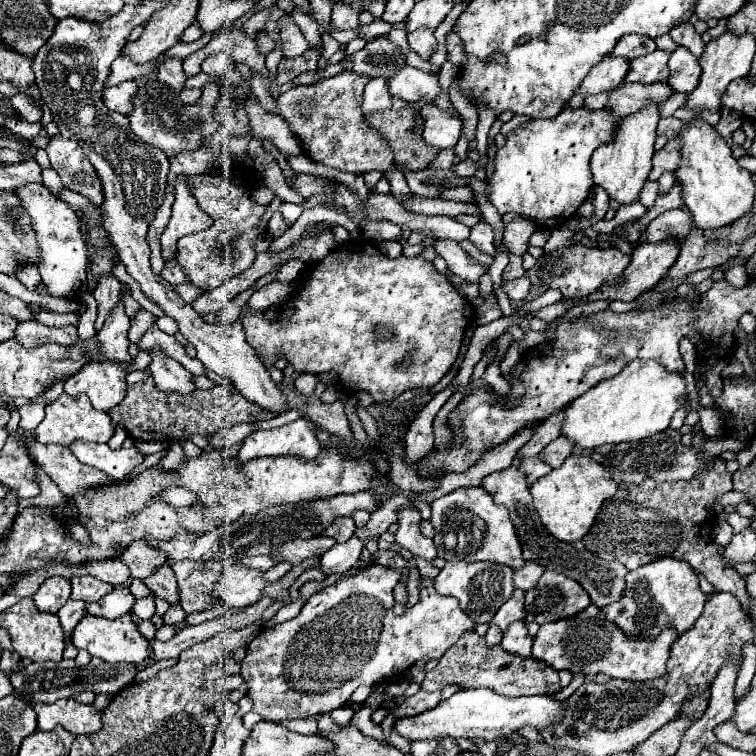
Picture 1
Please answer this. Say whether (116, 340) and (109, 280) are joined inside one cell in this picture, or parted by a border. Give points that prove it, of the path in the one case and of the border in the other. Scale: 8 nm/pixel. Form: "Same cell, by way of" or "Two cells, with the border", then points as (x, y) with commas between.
Two cells, with the border (97, 330), (100, 330), (101, 326), (104, 326), (104, 323), (107, 321), (108, 315), (110, 315), (110, 313), (118, 306), (118, 303), (121, 300)

